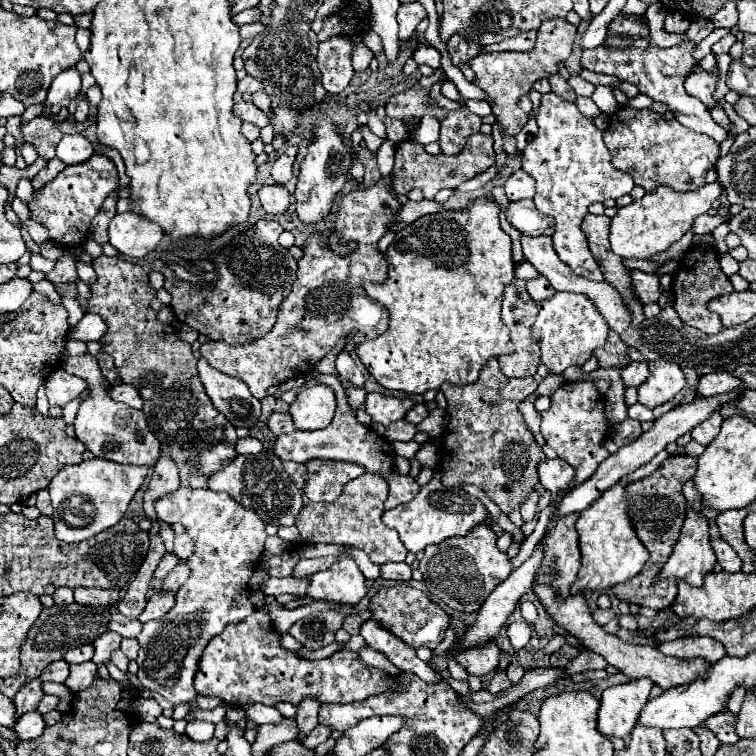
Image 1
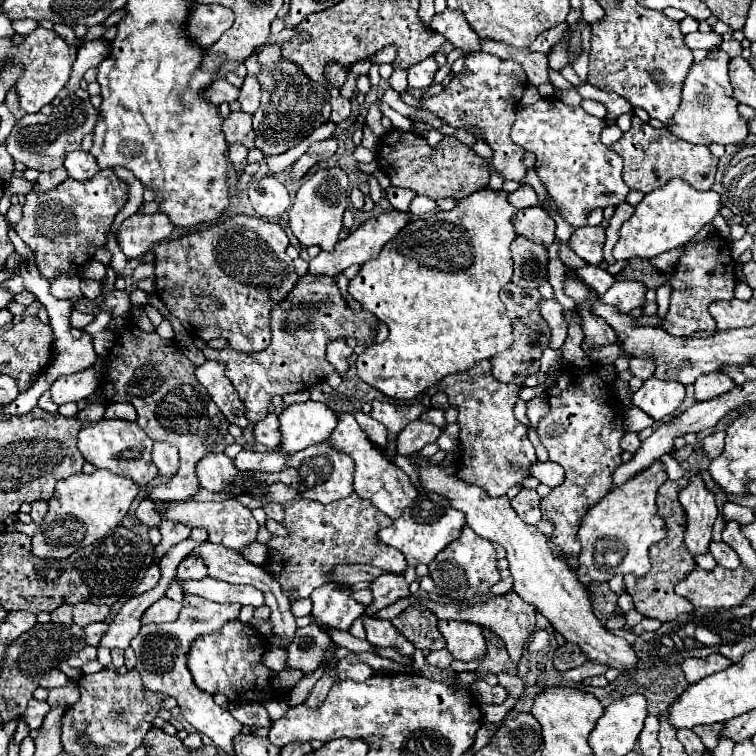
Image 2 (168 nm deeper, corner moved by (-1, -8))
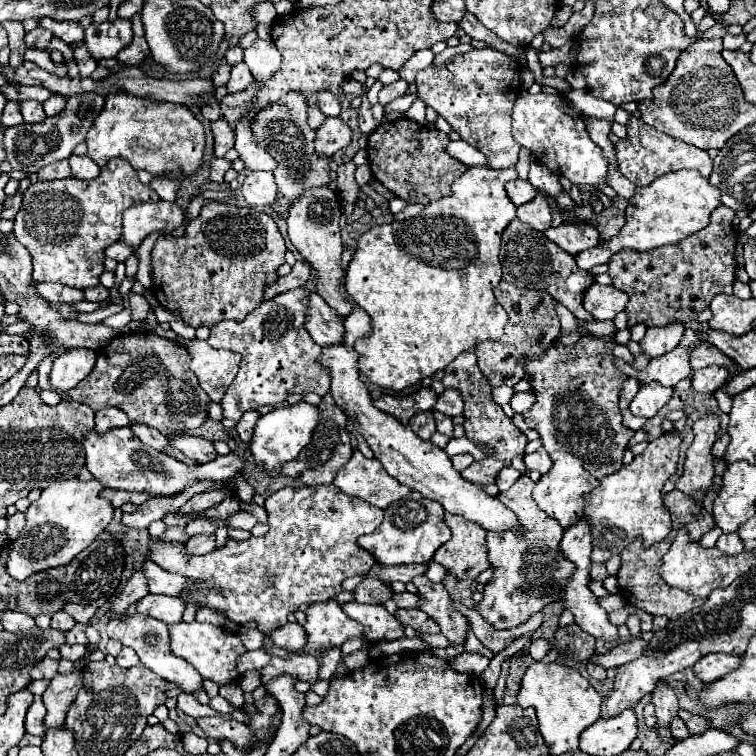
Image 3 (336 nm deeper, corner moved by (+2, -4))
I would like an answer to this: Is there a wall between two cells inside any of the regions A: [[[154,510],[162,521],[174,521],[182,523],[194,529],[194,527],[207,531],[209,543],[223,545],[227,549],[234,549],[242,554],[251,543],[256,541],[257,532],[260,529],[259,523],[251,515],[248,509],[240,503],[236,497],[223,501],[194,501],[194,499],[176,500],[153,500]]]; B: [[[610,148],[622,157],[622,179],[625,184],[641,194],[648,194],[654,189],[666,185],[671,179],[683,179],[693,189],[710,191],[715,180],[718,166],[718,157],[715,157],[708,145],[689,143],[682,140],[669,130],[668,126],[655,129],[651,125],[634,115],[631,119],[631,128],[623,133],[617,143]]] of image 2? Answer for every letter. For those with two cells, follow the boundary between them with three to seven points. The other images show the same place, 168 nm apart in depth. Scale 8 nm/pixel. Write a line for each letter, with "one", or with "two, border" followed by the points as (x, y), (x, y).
A: one
B: one

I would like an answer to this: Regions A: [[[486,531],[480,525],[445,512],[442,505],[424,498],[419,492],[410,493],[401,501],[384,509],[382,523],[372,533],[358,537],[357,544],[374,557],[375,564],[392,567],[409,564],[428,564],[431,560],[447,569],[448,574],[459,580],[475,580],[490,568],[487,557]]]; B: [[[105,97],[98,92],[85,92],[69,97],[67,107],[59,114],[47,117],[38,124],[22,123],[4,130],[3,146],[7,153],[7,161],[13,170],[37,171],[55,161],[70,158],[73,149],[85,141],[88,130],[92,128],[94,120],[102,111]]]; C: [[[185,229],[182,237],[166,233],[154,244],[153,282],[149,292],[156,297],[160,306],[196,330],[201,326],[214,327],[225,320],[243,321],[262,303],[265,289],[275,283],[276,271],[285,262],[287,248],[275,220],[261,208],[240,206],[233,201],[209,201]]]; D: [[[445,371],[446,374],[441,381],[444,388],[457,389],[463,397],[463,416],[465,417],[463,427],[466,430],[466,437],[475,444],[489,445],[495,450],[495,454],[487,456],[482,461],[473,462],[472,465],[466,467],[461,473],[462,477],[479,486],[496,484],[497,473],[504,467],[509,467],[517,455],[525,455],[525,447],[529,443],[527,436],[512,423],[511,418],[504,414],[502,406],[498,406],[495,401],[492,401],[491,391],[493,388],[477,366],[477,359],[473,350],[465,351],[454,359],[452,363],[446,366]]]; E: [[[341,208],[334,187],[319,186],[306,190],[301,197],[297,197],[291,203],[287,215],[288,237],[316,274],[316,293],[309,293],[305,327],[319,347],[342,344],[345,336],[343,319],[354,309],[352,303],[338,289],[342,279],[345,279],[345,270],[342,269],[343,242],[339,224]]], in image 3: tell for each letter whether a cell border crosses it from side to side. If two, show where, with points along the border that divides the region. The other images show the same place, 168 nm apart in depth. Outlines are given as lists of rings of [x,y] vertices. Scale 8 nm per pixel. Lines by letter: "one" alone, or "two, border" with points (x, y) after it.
A: two, border (445, 512), (443, 520), (450, 531), (450, 535), (431, 556), (432, 559)
B: one
C: one
D: one
E: two, border (316, 293), (329, 306), (343, 318)

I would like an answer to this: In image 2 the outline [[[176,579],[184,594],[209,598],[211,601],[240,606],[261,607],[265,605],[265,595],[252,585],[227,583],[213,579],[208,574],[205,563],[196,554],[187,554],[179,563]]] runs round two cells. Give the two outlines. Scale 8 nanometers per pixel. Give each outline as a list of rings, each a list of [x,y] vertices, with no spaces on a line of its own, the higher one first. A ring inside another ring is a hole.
[[[187,554],[177,566],[176,579],[179,583],[204,579],[208,575],[204,561],[197,557],[196,554]]]
[[[210,575],[200,580],[180,582],[184,594],[209,598],[211,601],[240,606],[261,607],[265,595],[252,585],[227,583],[213,579]]]

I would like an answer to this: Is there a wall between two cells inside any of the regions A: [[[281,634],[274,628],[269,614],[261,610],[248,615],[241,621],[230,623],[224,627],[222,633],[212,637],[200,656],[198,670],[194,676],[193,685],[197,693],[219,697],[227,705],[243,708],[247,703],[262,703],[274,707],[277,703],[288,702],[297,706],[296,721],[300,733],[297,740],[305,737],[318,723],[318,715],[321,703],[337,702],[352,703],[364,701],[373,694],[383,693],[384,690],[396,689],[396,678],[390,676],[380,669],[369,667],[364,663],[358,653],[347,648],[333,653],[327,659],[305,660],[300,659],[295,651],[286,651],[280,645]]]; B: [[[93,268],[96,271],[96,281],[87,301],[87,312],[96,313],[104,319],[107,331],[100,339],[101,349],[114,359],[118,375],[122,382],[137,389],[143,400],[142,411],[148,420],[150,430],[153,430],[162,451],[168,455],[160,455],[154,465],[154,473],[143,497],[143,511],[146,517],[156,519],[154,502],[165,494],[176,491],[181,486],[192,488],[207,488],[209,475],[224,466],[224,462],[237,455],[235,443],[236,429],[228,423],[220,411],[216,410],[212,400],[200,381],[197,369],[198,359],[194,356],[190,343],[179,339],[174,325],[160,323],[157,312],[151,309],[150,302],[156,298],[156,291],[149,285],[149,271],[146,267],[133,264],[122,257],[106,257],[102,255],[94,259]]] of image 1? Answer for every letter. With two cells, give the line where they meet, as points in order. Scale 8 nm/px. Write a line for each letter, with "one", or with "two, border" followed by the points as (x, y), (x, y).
A: two, border (320, 703), (315, 696), (306, 696), (296, 705)
B: two, border (168, 456), (174, 459), (177, 466), (180, 486)

